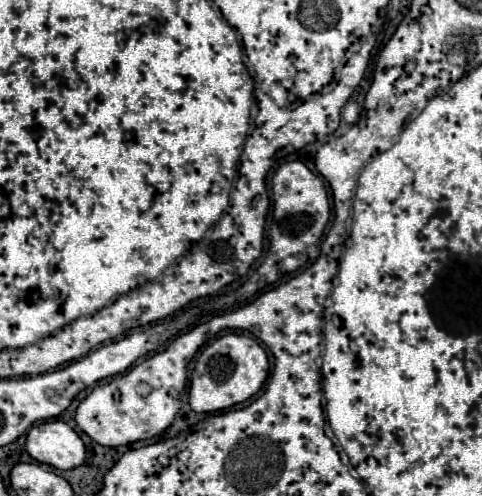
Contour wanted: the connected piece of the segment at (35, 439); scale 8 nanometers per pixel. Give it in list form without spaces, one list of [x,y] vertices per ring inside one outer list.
[[[43,421],[27,433],[27,453],[55,469],[75,469],[85,461],[85,445],[63,421]]]

